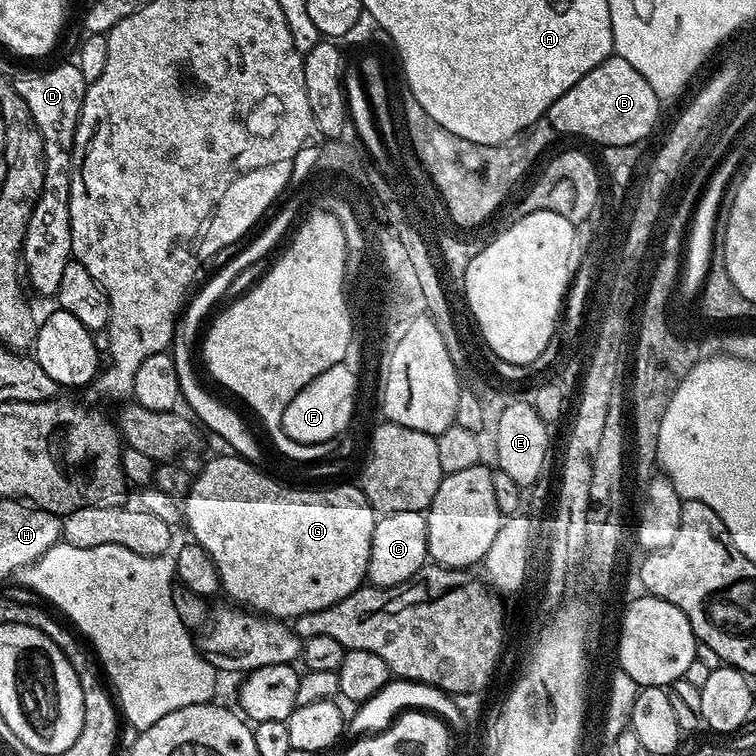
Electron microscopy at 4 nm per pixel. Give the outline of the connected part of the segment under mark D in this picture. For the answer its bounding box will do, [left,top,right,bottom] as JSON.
[15,63,86,298]

